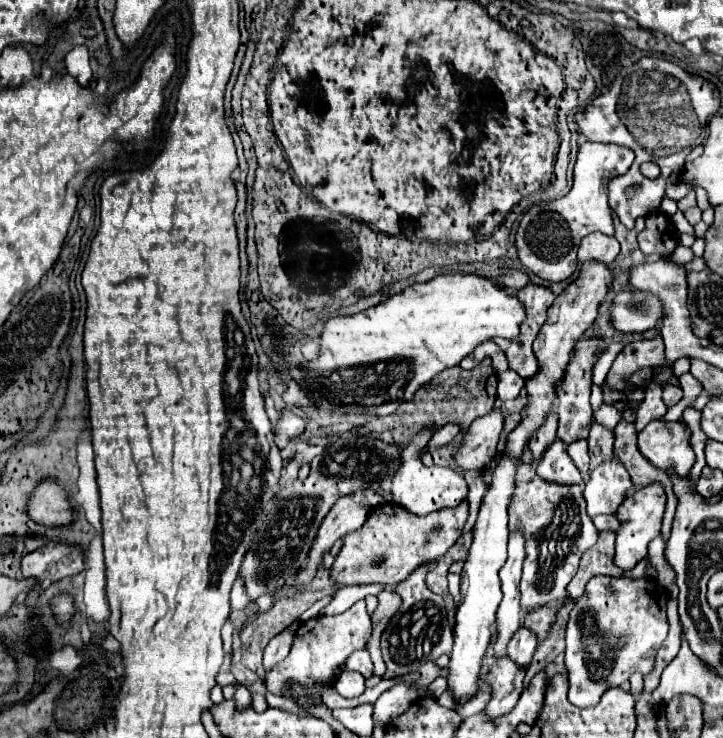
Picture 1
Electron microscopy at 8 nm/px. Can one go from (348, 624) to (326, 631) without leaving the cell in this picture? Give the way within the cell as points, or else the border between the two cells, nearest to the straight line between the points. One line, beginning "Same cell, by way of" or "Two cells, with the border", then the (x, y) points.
Same cell, by way of (337, 630)

